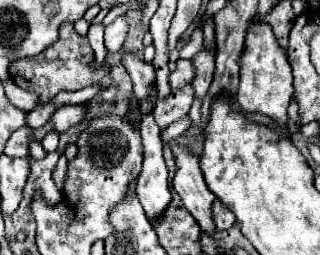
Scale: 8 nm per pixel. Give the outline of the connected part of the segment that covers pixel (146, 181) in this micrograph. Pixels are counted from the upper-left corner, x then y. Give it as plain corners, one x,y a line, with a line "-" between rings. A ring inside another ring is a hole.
146,115
140,119
140,133
144,145
144,165
138,177
136,193
150,221
162,217
166,207
170,205
172,193
168,187
168,169
162,157
162,139
160,127
154,121
154,115

